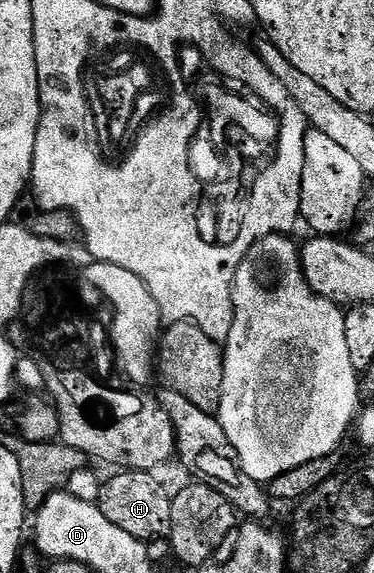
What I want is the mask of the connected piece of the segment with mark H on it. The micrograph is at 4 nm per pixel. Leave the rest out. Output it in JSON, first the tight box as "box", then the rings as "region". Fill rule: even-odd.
{"box":[99,471,173,543],"region":[[[116,471],[113,477],[103,482],[100,487],[99,507],[102,515],[122,527],[122,531],[134,535],[134,539],[145,543],[164,541],[172,530],[173,494],[156,478],[152,471]]]}

